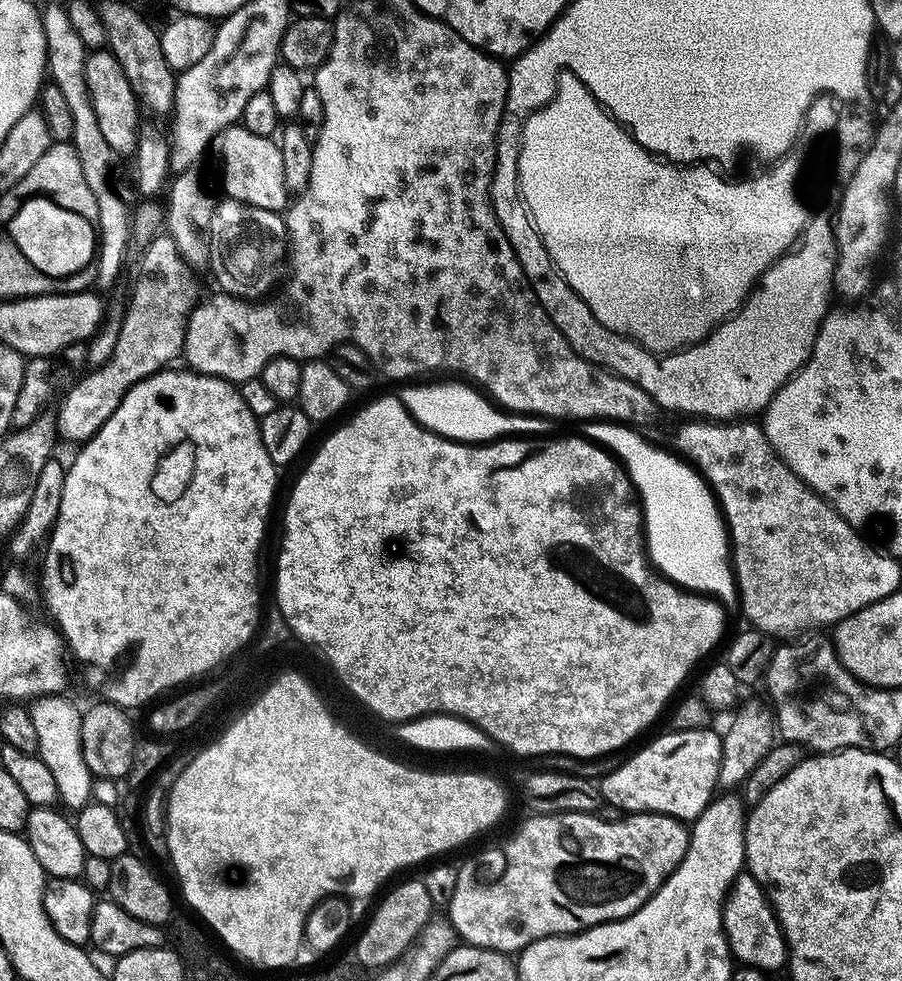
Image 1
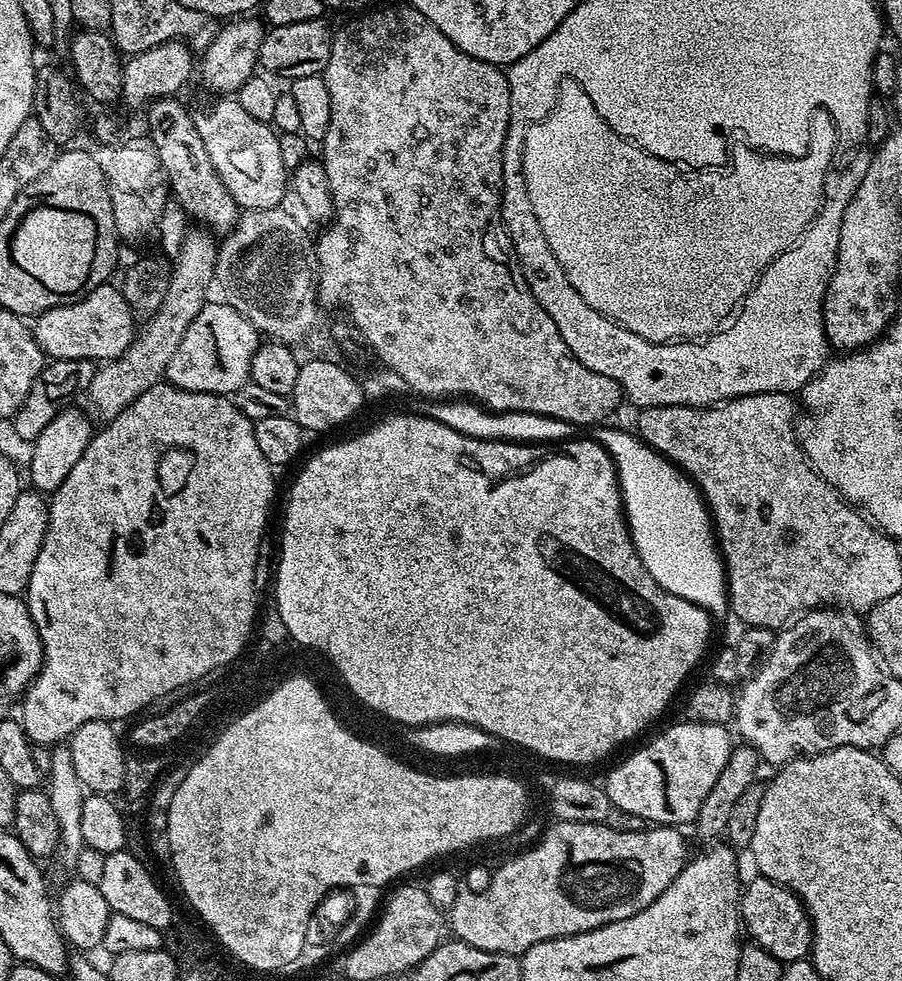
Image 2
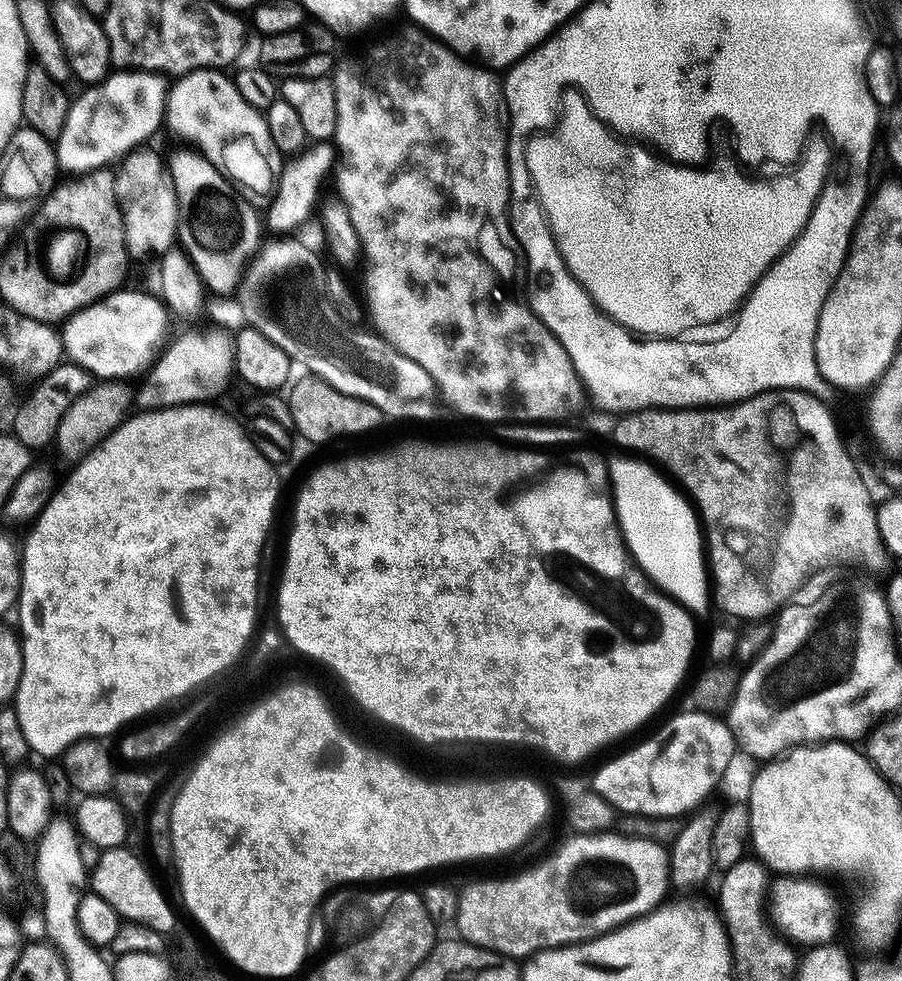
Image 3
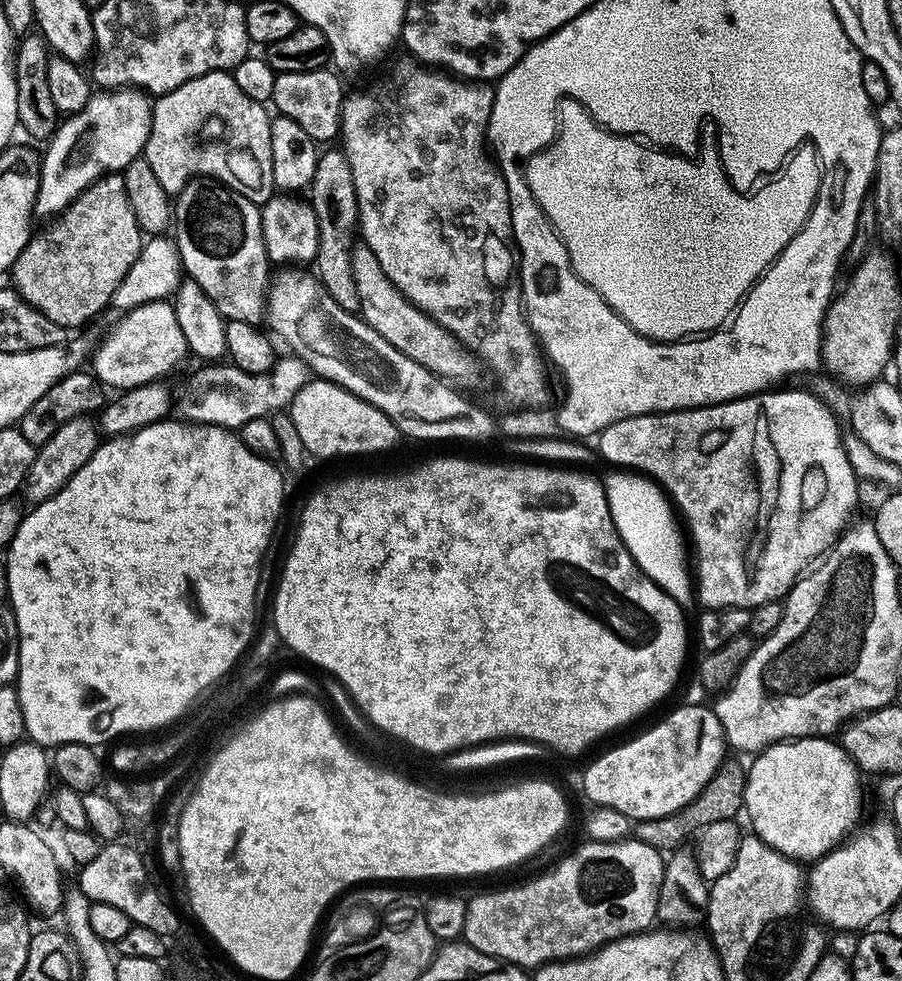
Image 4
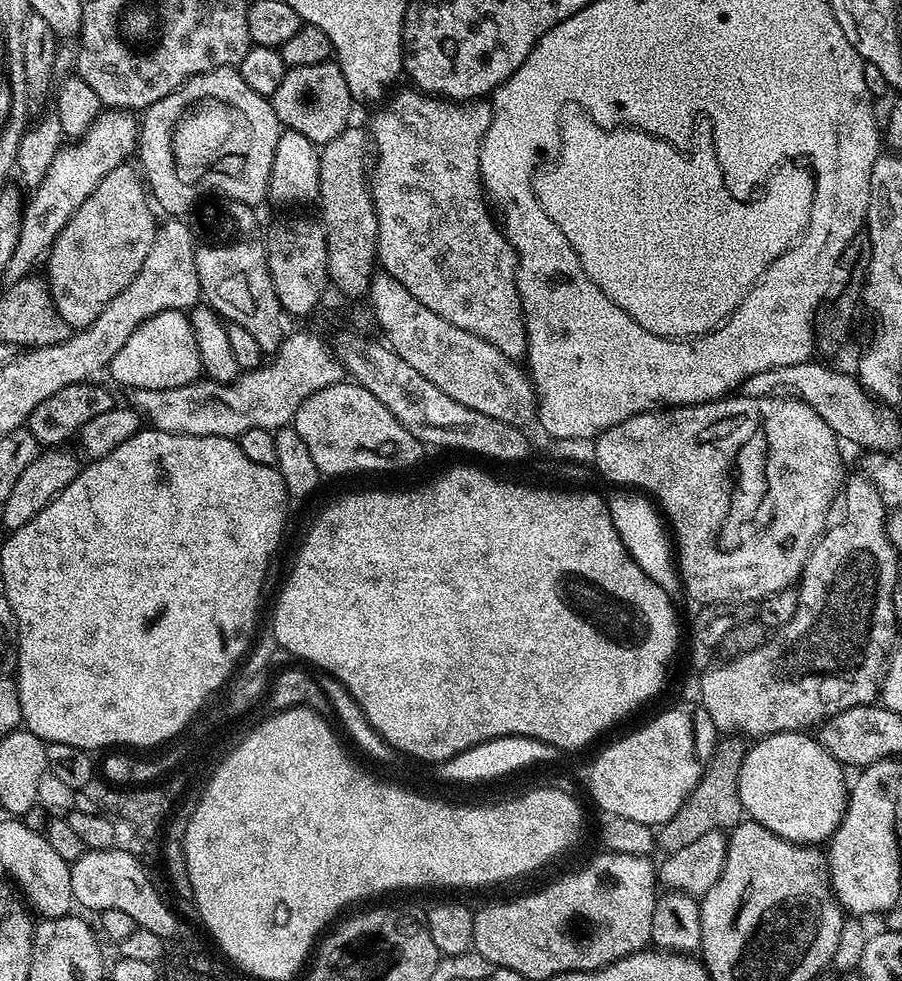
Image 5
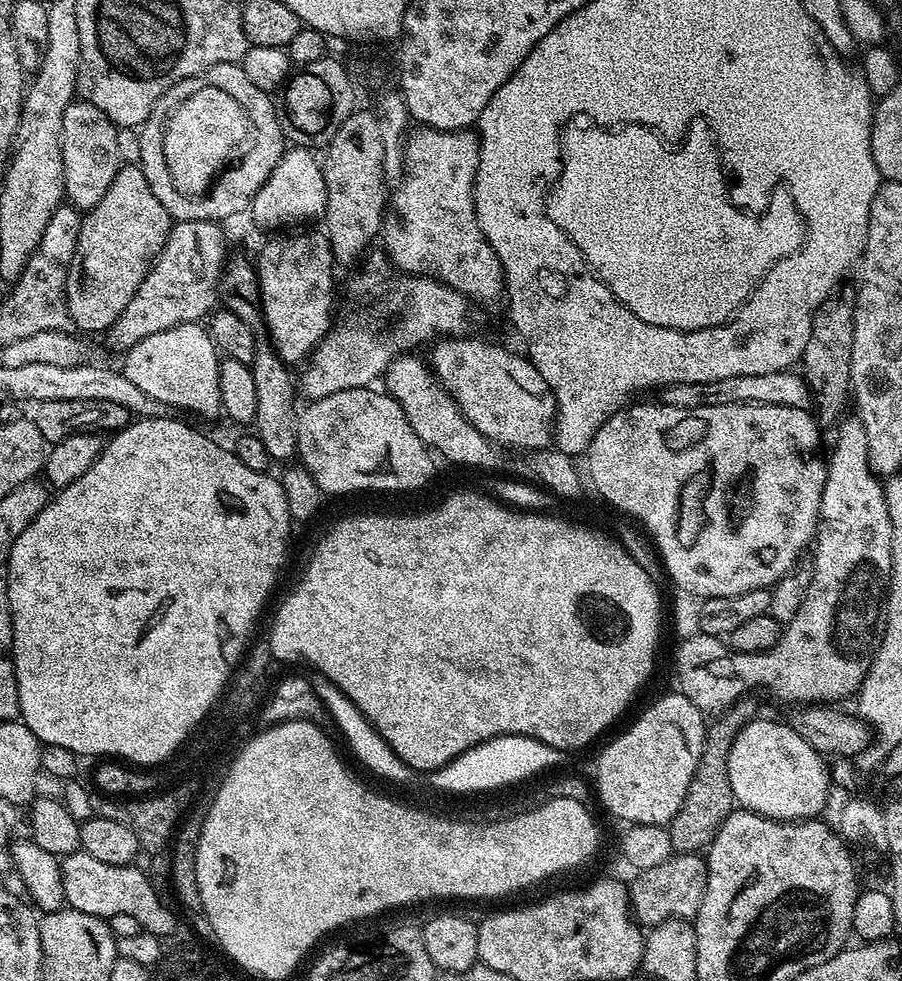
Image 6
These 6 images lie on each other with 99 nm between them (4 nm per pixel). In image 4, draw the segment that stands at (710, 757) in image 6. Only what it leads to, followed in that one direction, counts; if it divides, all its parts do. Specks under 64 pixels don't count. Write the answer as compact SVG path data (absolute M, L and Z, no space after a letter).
M734 762L721 765L714 778L696 795L695 799L684 808L679 808L674 814L658 819L637 821L633 825L633 839L646 842L661 852L672 852L681 847L688 836L696 833L713 822L735 819L741 813L744 805L744 790L747 780L745 767Z

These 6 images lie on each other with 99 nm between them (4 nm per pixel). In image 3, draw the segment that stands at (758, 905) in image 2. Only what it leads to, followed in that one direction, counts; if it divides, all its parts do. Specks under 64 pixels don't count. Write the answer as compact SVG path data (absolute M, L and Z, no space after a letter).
M780 874L771 881L766 893L766 912L770 923L793 945L815 946L829 943L836 932L836 900L816 878Z

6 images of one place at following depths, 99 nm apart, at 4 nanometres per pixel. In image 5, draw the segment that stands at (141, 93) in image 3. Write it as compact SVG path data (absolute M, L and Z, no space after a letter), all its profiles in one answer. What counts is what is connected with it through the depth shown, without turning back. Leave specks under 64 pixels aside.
M123 108L101 110L98 118L87 128L83 136L67 146L61 147L54 158L50 170L46 170L46 178L34 189L36 196L24 205L24 217L20 223L18 246L14 246L14 254L10 254L10 262L6 262L6 270L2 274L5 285L18 282L23 276L33 275L36 263L43 261L52 248L58 234L70 222L70 218L90 198L92 191L122 163L129 159L128 155L138 148L138 120L131 111Z

